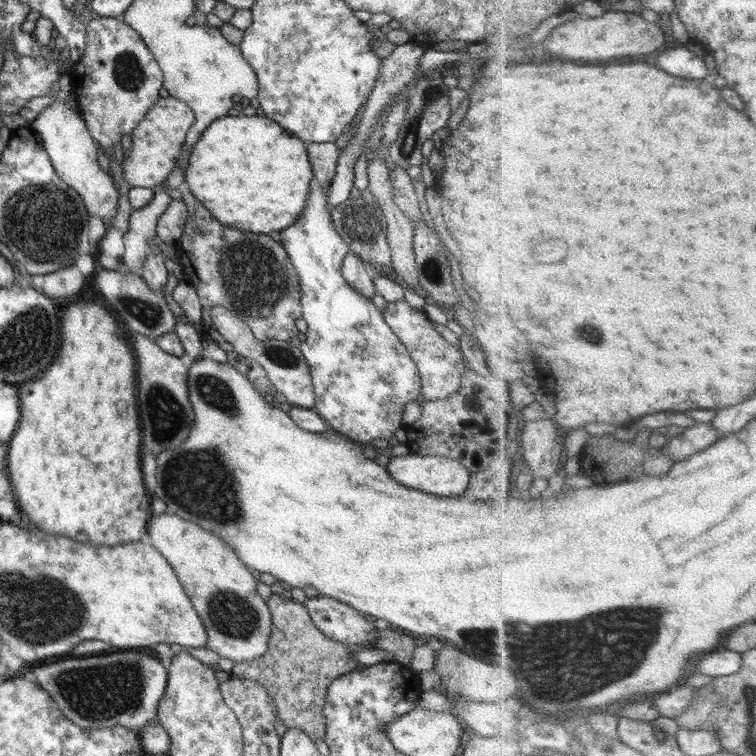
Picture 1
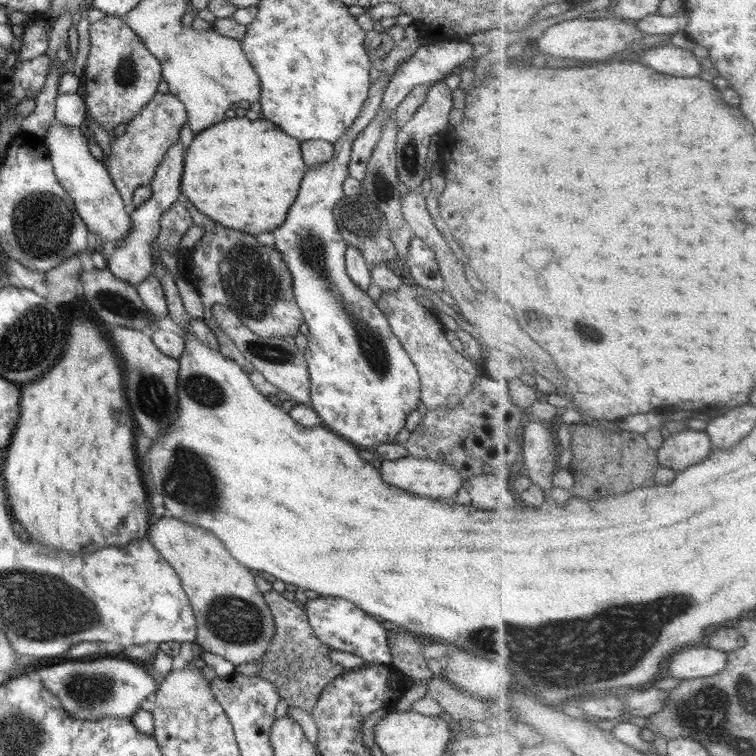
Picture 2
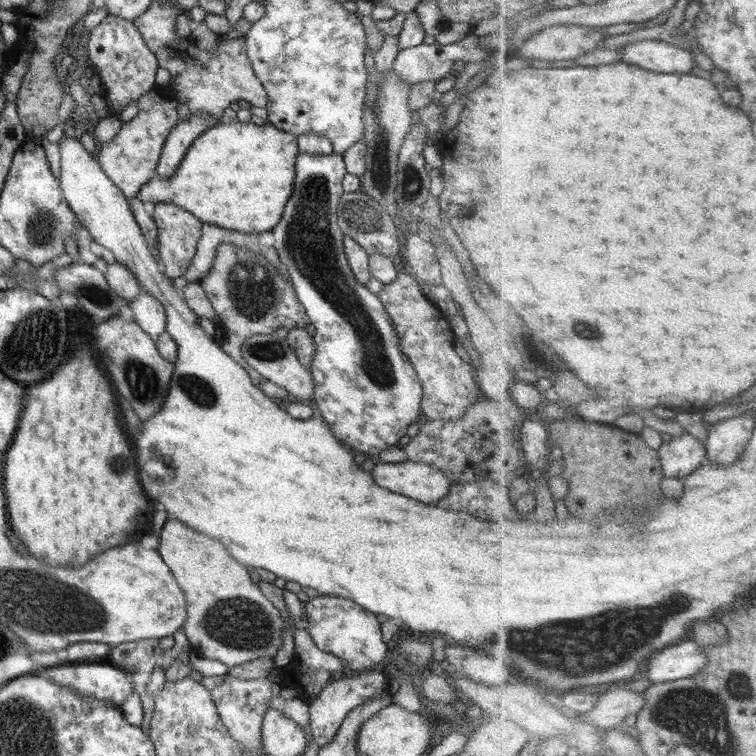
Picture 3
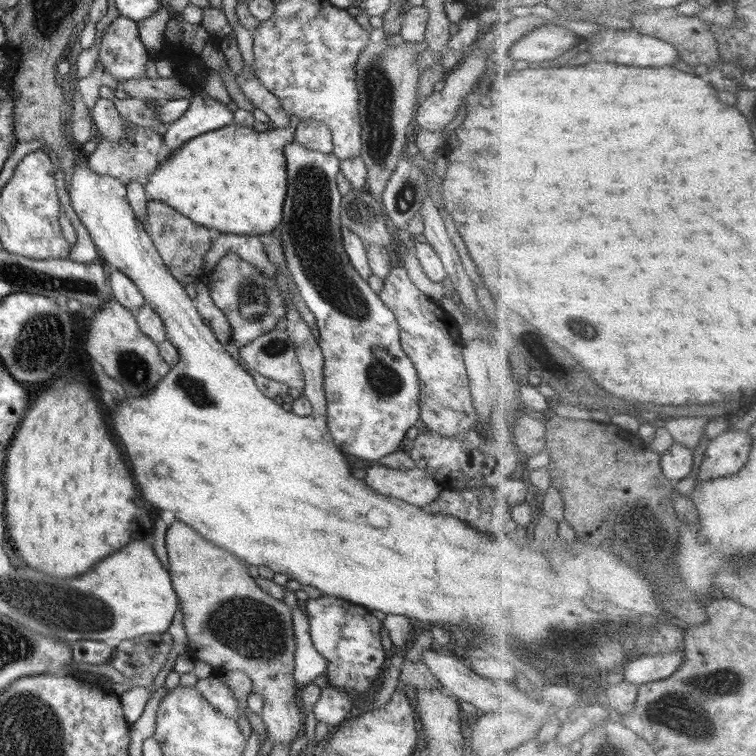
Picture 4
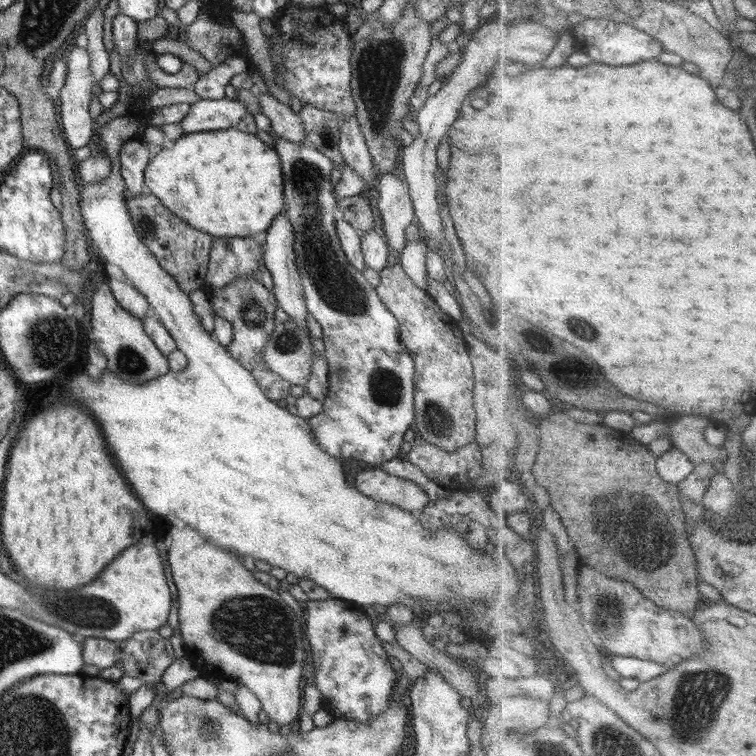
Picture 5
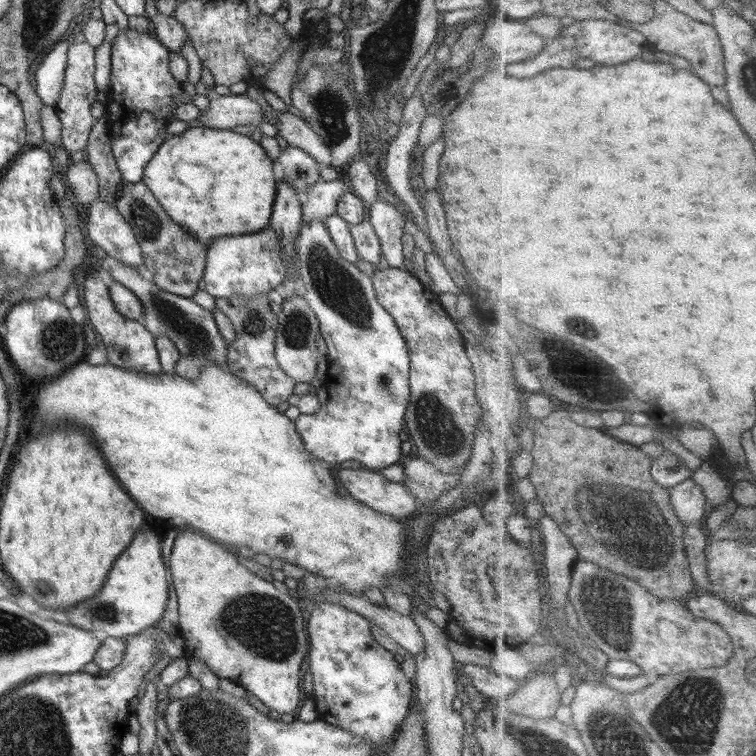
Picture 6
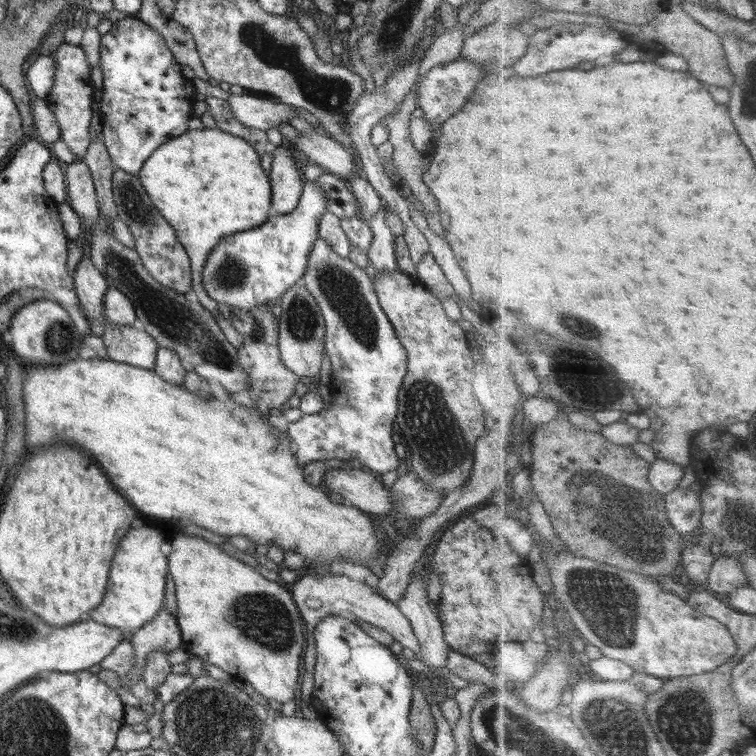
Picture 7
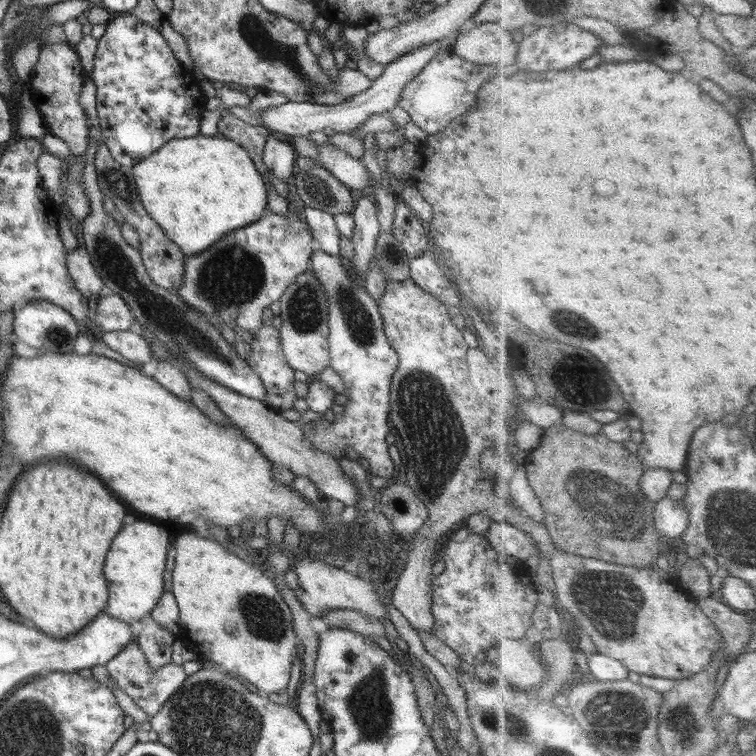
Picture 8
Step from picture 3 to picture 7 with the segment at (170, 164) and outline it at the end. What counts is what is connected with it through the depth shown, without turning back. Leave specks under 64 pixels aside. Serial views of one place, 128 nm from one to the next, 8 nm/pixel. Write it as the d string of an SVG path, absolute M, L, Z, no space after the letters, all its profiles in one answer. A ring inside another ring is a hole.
M232 93L225 100L228 104L228 109L232 112L234 119L237 119L248 126L257 130L268 131L276 129L277 125L282 122L287 122L290 116L306 114L296 107L280 102L272 102L269 99L262 99L251 95L238 95Z

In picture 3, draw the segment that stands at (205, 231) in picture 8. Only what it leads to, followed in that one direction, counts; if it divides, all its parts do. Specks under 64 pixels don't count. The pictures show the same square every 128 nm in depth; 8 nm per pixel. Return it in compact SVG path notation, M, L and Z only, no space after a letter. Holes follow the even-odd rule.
M238 121L230 124L218 123L206 130L190 146L172 179L164 181L158 176L152 178L140 188L138 198L149 206L160 201L174 203L192 212L198 220L212 222L228 230L238 230L248 234L268 233L266 230L271 231L280 222L284 206L294 192L298 154L299 147L294 134L279 130L271 123L266 122L263 126Z

